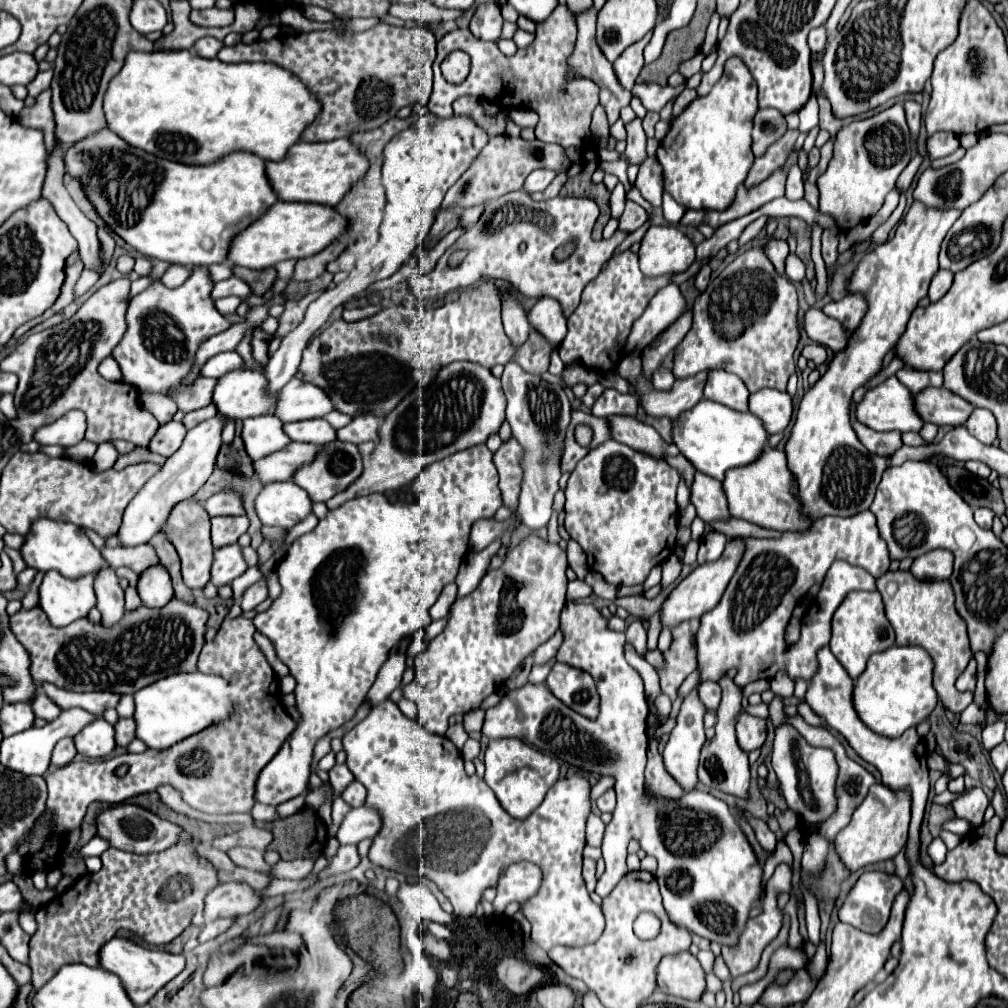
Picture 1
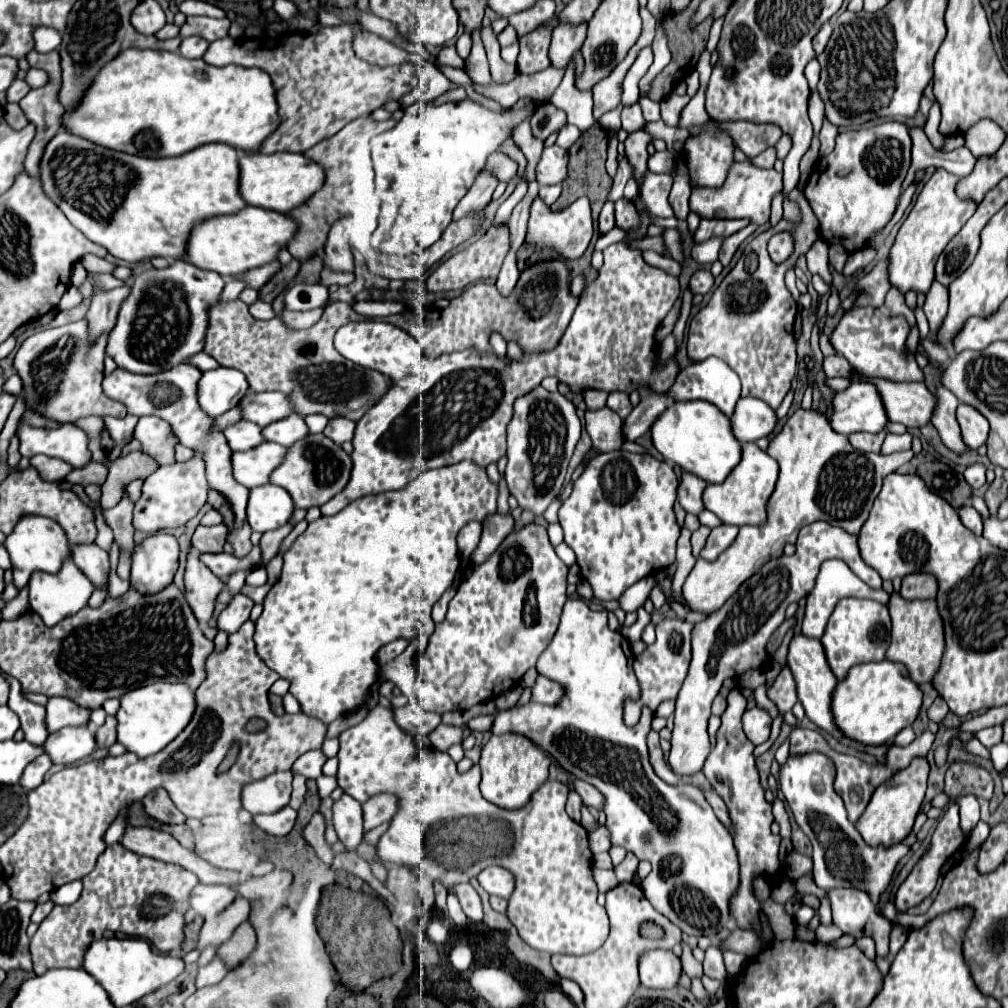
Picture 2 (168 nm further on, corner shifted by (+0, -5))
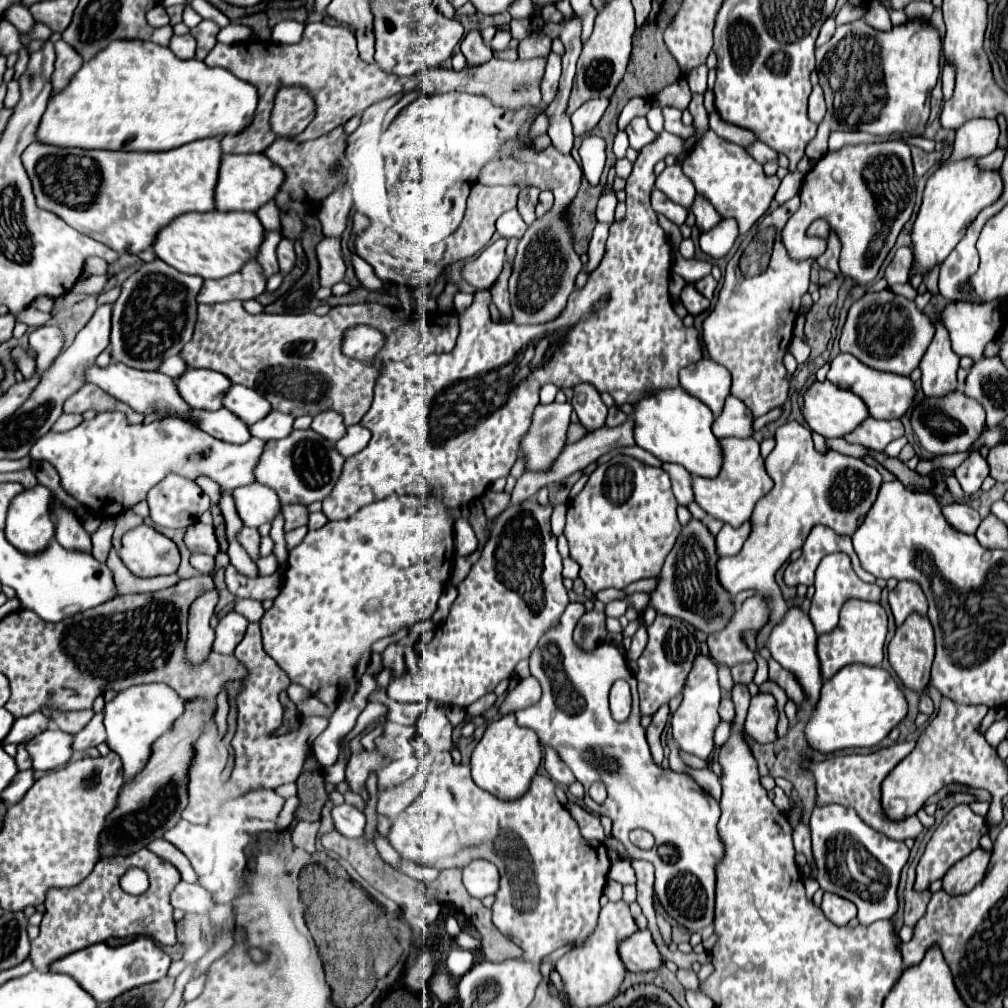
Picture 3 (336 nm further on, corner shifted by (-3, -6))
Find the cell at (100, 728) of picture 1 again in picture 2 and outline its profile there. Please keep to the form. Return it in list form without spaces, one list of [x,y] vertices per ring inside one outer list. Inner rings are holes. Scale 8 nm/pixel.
[[[88,725],[82,727],[64,727],[56,733],[50,733],[44,743],[46,753],[52,757],[54,763],[76,763],[88,755],[92,755],[96,745],[96,733]]]

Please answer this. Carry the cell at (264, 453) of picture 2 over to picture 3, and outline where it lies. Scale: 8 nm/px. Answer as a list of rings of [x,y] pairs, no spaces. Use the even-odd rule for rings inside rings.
[[[97,412],[95,418],[83,420],[79,426],[67,432],[49,432],[43,438],[39,438],[29,456],[33,460],[47,460],[55,466],[61,478],[61,488],[73,496],[79,504],[83,504],[91,514],[99,518],[115,518],[125,510],[131,510],[135,504],[147,498],[147,492],[163,480],[167,474],[175,472],[183,478],[197,480],[199,476],[207,476],[215,480],[223,490],[235,490],[239,486],[255,482],[253,468],[257,464],[257,458],[263,452],[263,444],[259,438],[249,438],[245,444],[227,444],[219,442],[217,438],[211,438],[209,434],[203,434],[203,430],[195,426],[187,426],[183,420],[167,418],[161,422],[151,424],[129,424],[125,414],[119,412]]]

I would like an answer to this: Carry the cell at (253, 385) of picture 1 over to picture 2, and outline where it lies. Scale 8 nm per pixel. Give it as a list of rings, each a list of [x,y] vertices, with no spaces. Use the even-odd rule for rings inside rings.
[[[218,367],[214,371],[204,371],[198,383],[198,403],[210,417],[218,417],[236,407],[246,391],[248,381],[244,373]]]

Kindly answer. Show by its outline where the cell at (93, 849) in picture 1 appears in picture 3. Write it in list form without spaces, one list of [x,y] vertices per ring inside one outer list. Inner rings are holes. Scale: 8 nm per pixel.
[[[139,684],[119,692],[111,702],[105,702],[103,708],[103,724],[107,730],[107,746],[119,754],[123,762],[125,780],[131,780],[145,766],[151,756],[153,742],[167,732],[175,718],[183,714],[183,698],[175,694],[167,684]]]

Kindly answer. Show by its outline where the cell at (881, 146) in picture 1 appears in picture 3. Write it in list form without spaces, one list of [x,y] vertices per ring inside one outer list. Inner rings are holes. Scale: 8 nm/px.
[[[879,142],[843,146],[839,152],[827,152],[807,172],[799,196],[801,208],[781,230],[789,256],[817,258],[821,254],[819,238],[807,238],[805,230],[813,220],[823,218],[841,238],[840,271],[849,276],[853,284],[865,286],[875,280],[889,250],[895,246],[903,224],[913,214],[917,190],[911,150],[905,142]]]

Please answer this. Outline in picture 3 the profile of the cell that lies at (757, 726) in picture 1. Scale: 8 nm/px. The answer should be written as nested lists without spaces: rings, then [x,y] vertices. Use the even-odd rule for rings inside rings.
[[[757,694],[751,698],[749,714],[745,720],[745,732],[761,742],[773,742],[775,736],[775,726],[777,726],[777,708],[775,708],[775,698],[771,694]]]

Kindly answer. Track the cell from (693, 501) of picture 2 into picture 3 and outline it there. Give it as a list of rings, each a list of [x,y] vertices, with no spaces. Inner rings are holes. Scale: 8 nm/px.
[[[663,464],[661,466],[669,478],[671,478],[671,486],[673,486],[673,494],[677,498],[677,504],[687,506],[689,502],[693,502],[693,488],[691,488],[691,474],[679,466],[679,464]]]

